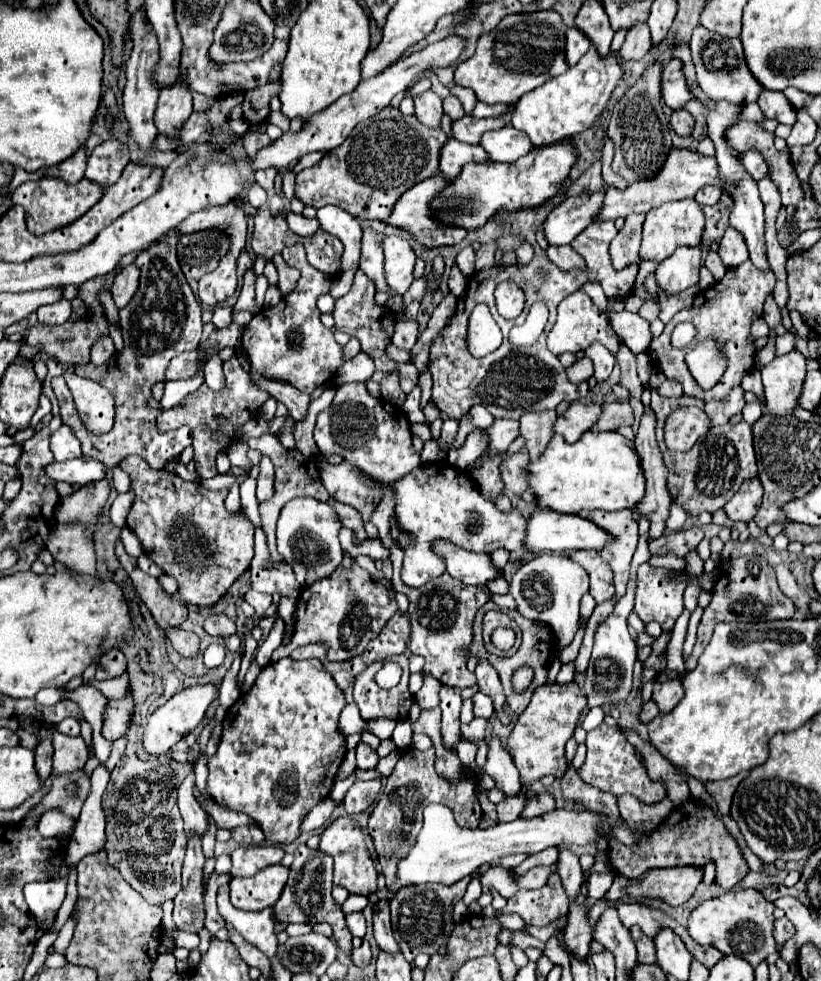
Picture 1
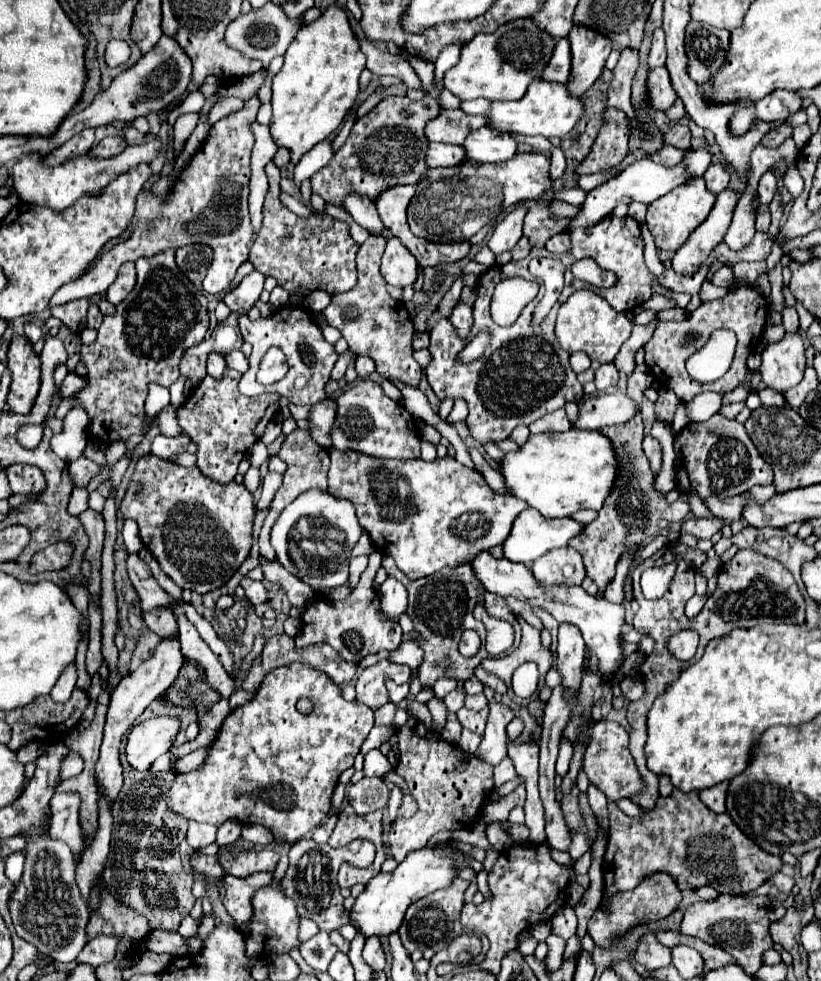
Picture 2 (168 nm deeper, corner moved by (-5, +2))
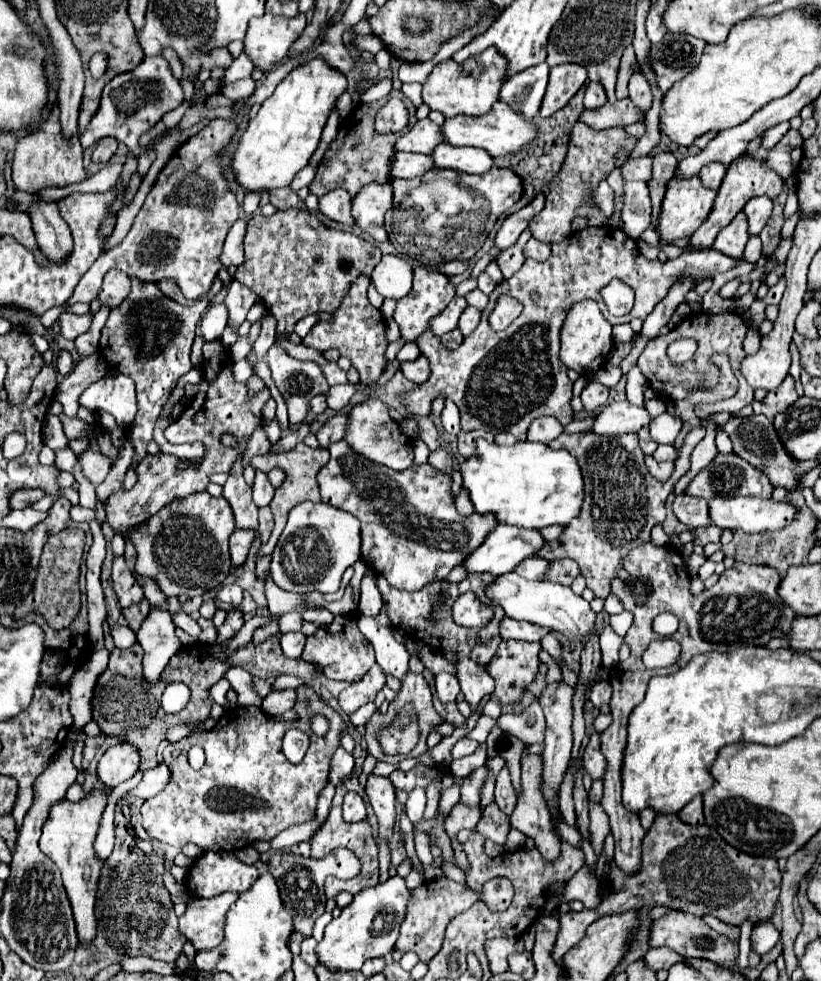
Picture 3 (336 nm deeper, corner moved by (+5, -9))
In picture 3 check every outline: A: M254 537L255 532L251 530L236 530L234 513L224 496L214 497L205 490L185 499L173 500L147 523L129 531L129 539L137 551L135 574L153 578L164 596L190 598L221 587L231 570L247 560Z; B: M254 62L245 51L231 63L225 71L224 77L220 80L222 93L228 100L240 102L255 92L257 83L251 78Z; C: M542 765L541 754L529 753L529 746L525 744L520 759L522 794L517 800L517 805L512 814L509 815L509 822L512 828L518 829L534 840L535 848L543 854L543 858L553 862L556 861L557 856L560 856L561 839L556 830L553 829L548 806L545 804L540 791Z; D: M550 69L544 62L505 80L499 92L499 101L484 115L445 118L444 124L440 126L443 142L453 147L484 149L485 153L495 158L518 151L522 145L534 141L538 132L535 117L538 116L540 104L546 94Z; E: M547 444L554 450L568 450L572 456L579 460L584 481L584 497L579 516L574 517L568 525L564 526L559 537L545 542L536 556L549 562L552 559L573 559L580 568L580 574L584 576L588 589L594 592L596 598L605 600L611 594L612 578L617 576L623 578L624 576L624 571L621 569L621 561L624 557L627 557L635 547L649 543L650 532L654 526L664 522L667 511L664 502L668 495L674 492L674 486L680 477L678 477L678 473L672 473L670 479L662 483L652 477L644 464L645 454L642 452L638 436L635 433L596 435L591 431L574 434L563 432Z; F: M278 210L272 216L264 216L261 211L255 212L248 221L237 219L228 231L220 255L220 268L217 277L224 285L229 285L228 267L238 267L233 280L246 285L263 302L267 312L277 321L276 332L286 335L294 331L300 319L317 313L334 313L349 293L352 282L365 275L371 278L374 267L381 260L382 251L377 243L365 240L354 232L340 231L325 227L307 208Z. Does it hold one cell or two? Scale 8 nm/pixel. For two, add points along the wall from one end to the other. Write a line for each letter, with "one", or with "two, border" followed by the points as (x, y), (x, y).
A: two, border (235, 529), (228, 538), (229, 559), (232, 568)
B: two, border (250, 78), (239, 78), (229, 82), (222, 89), (222, 92)
C: one
D: two, border (499, 101), (505, 102), (522, 117), (534, 120)
E: one
F: two, border (247, 221), (242, 239), (245, 260), (237, 266)

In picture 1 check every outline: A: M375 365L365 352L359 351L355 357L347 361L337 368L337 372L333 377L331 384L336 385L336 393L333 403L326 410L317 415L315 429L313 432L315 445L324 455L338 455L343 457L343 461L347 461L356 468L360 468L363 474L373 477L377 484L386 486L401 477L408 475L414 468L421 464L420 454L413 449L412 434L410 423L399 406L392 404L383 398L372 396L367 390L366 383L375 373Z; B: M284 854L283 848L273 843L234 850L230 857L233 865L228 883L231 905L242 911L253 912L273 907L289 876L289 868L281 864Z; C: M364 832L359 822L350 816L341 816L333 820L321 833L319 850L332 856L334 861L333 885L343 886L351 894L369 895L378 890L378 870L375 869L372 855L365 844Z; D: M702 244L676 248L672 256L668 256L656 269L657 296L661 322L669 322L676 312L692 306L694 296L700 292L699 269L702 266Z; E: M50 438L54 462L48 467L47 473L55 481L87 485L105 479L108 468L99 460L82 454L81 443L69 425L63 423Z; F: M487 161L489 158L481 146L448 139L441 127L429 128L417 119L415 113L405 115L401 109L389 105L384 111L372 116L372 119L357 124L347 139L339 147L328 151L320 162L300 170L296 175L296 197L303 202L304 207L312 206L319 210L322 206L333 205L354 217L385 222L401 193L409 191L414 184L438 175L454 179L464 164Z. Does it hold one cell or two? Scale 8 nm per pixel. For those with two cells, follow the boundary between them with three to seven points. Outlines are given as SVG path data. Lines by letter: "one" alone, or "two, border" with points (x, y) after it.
A: two, border (365, 383), (362, 381), (349, 381), (337, 386)
B: two, border (280, 863), (269, 865), (253, 875), (230, 877)
C: one
D: two, border (697, 285), (690, 285), (681, 291), (669, 294), (664, 289), (658, 287)
E: two, border (82, 455), (62, 462), (54, 461)
F: two, border (447, 138), (438, 151), (437, 167), (440, 174)

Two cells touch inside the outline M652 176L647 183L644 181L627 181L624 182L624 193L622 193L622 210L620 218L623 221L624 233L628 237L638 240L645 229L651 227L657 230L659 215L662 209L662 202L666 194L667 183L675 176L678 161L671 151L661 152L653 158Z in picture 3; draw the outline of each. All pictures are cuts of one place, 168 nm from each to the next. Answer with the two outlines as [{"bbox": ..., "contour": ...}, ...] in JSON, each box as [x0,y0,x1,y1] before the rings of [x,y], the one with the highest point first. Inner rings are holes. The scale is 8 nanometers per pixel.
[{"bbox":[647,151,678,230],"contour":[[[671,151],[661,152],[653,159],[652,176],[647,184],[651,200],[651,228],[657,230],[667,183],[675,176],[678,161]]]},{"bbox":[622,181,651,240],"contour":[[[627,181],[623,184],[622,210],[624,233],[638,240],[645,229],[651,227],[651,200],[648,184],[644,181]]]}]

